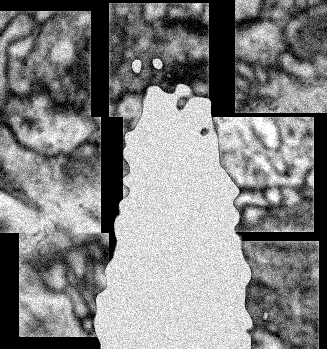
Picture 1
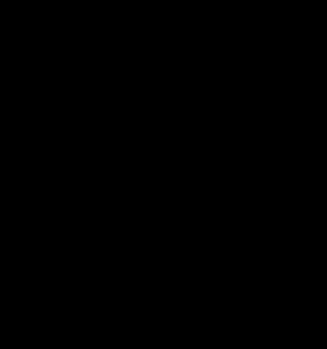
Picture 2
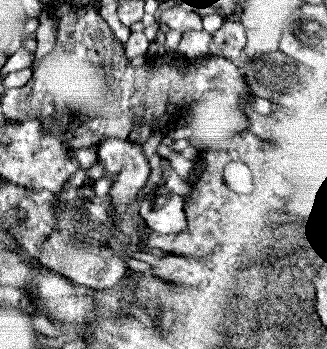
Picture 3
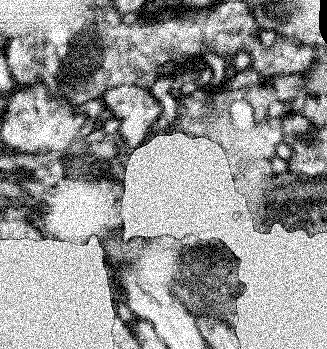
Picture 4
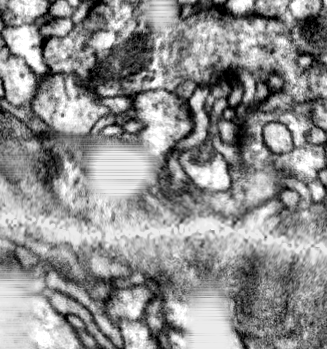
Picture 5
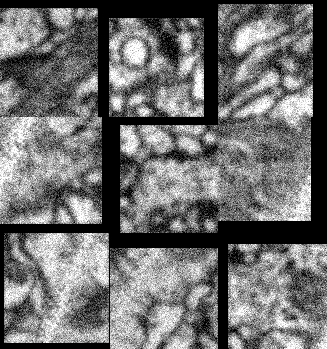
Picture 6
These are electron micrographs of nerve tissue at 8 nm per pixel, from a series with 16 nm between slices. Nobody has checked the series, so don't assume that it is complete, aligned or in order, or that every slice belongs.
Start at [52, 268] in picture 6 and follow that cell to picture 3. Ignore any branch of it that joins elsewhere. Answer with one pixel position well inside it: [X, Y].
[123, 165]

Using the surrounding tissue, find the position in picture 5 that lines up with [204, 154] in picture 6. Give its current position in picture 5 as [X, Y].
[226, 13]

